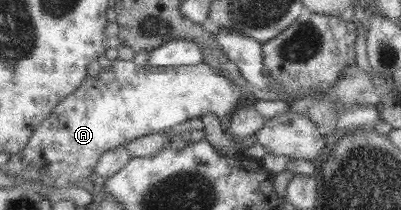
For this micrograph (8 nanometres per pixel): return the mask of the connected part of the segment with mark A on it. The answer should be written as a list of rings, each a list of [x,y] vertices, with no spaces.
[[[115,59],[109,67],[101,68],[96,77],[85,79],[77,91],[60,101],[52,113],[37,126],[36,133],[22,152],[21,163],[23,167],[37,167],[38,170],[47,172],[49,178],[55,178],[58,183],[87,184],[87,177],[95,170],[97,161],[105,151],[124,146],[147,134],[164,132],[173,125],[201,118],[207,113],[224,120],[241,105],[245,97],[217,68],[203,63],[153,70],[152,67],[139,67],[132,61]]]

